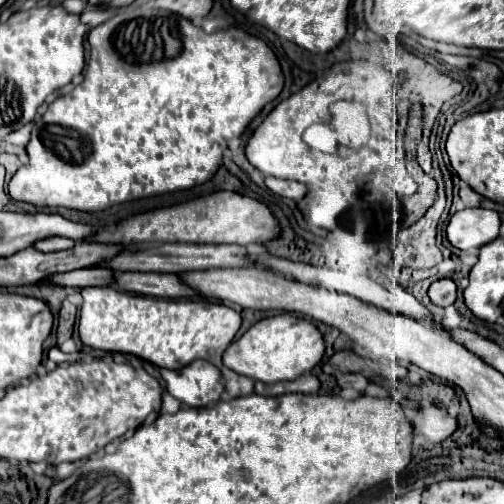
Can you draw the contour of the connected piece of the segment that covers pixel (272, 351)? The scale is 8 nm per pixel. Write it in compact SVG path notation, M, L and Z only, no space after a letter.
M283 313L275 317L267 317L257 321L249 331L233 341L227 351L223 353L223 365L231 371L263 381L263 383L277 383L277 381L293 381L303 373L309 373L323 357L325 343L319 329L305 321L303 317Z

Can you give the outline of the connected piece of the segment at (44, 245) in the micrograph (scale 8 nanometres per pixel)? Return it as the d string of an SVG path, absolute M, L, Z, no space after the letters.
M49 237L49 239L43 239L39 243L35 243L35 247L39 251L63 251L63 249L73 249L75 247L75 241L67 239L67 237Z

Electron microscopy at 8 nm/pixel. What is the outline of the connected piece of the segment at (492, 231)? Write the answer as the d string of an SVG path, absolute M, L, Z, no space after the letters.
M461 209L451 215L447 239L463 251L477 251L499 235L499 215L491 209Z

